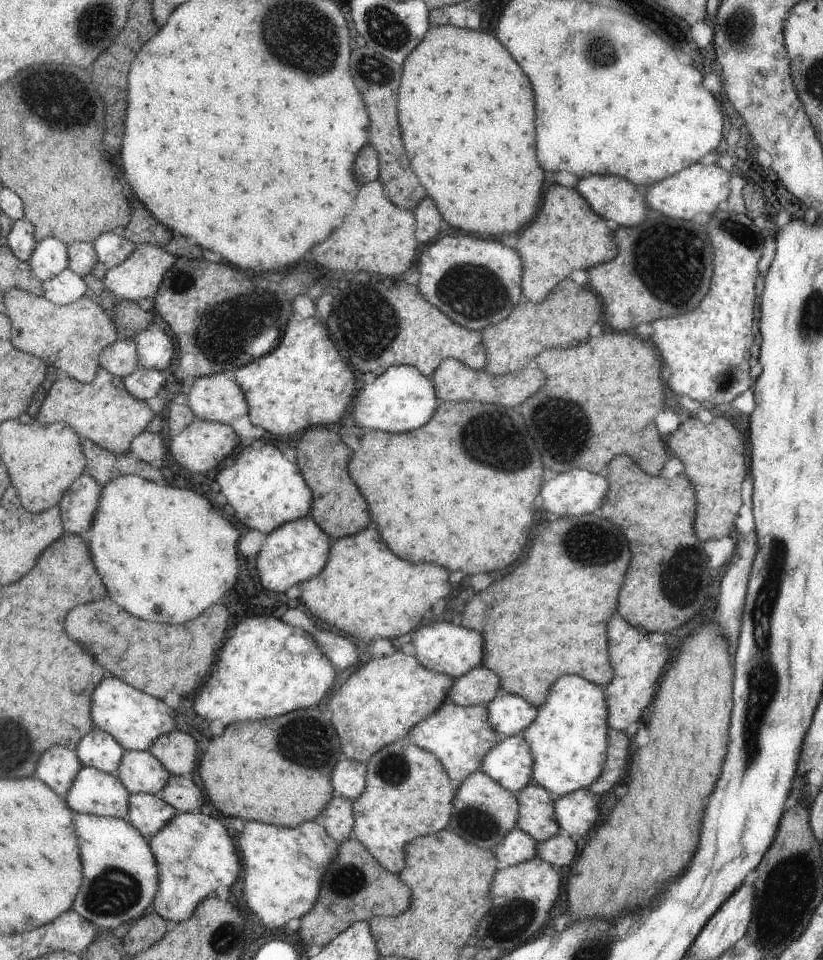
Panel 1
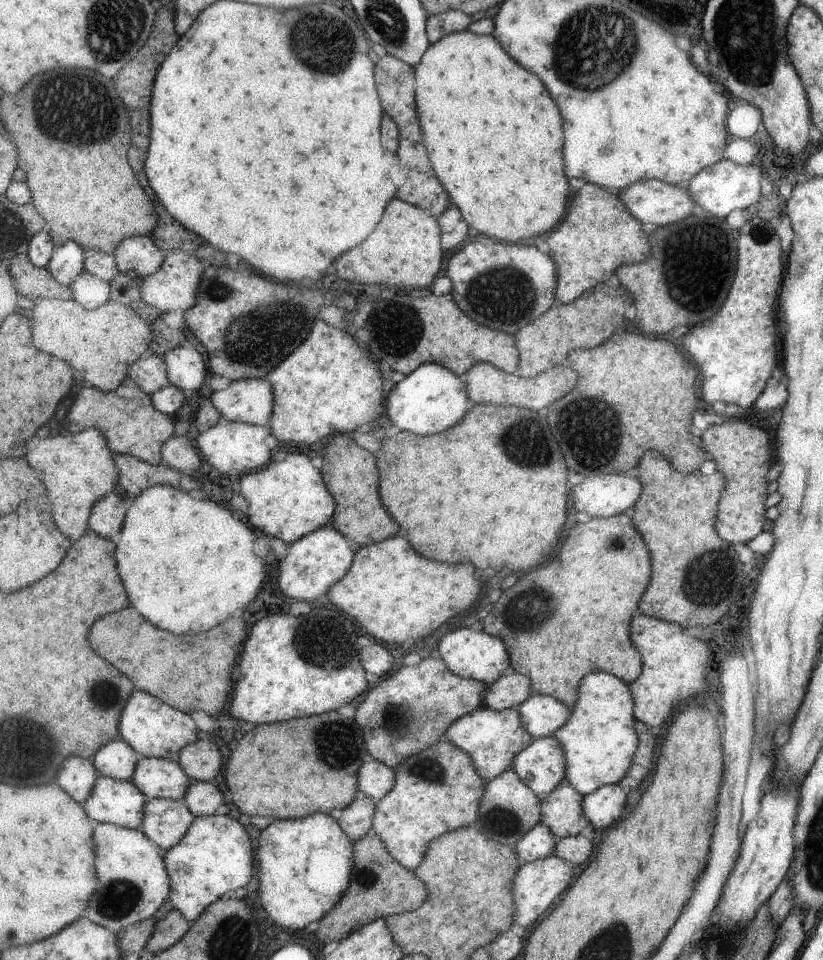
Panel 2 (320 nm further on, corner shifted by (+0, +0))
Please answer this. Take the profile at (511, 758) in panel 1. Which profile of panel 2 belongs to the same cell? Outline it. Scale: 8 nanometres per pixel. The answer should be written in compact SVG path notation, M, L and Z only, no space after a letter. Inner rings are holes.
M553 736L537 737L515 756L511 768L528 787L542 797L564 782L566 760L562 744Z

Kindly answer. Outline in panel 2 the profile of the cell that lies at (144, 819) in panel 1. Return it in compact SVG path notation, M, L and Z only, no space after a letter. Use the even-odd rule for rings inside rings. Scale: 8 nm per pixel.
M153 798L146 804L141 830L166 853L184 839L195 819L183 800Z

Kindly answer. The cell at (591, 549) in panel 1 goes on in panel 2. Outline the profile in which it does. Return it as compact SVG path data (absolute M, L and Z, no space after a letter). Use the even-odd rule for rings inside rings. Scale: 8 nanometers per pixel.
M628 513L592 517L569 529L551 562L539 566L539 570L527 572L511 588L501 592L493 604L493 612L483 622L482 631L501 636L505 642L515 640L515 644L509 644L507 648L510 671L528 676L533 693L552 696L571 710L576 704L581 680L593 668L595 672L613 672L629 684L639 678L643 668L642 658L632 639L629 640L629 620L631 612L637 608L637 602L640 602L639 596L648 586L649 572L649 552L641 536L635 532L635 525Z

